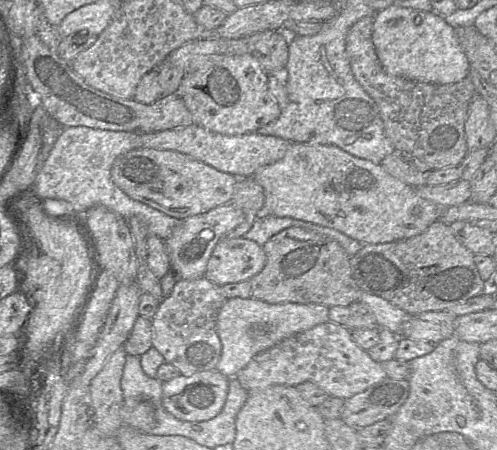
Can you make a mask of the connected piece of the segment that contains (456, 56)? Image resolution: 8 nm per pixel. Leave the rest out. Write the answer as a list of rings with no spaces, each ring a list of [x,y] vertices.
[[[393,4],[374,16],[372,41],[381,66],[390,75],[444,85],[458,83],[469,74],[470,63],[461,49],[455,29],[435,12]]]

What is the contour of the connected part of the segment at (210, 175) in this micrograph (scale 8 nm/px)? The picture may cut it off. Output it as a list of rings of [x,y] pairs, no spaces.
[[[132,149],[112,164],[111,178],[131,199],[176,219],[202,214],[231,202],[236,176],[173,150]]]

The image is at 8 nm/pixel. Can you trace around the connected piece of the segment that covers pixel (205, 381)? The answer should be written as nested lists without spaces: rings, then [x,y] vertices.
[[[217,370],[179,375],[163,382],[162,406],[174,417],[183,421],[201,422],[217,416],[226,401],[229,378]]]

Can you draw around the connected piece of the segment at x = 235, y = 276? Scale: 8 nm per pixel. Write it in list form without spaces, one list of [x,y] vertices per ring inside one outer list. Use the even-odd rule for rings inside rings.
[[[244,237],[222,239],[214,247],[204,277],[216,285],[246,281],[267,262],[262,246]]]

